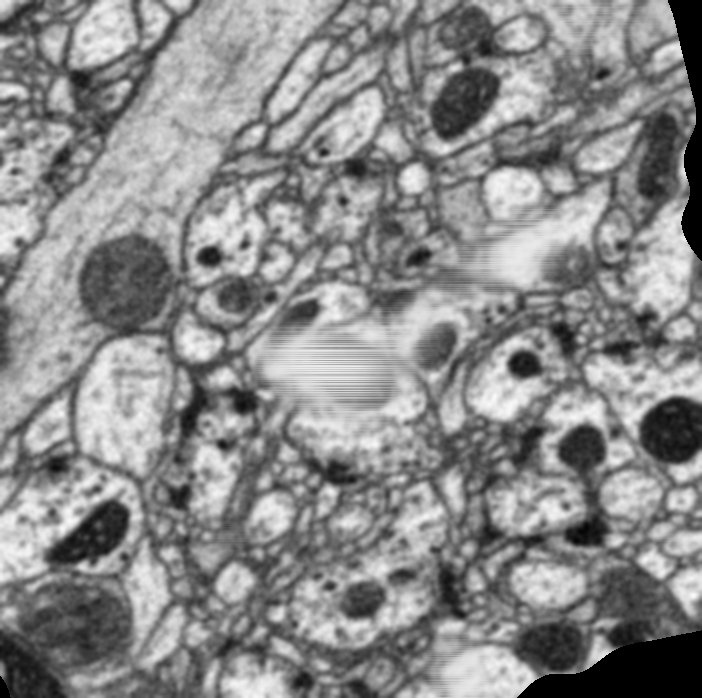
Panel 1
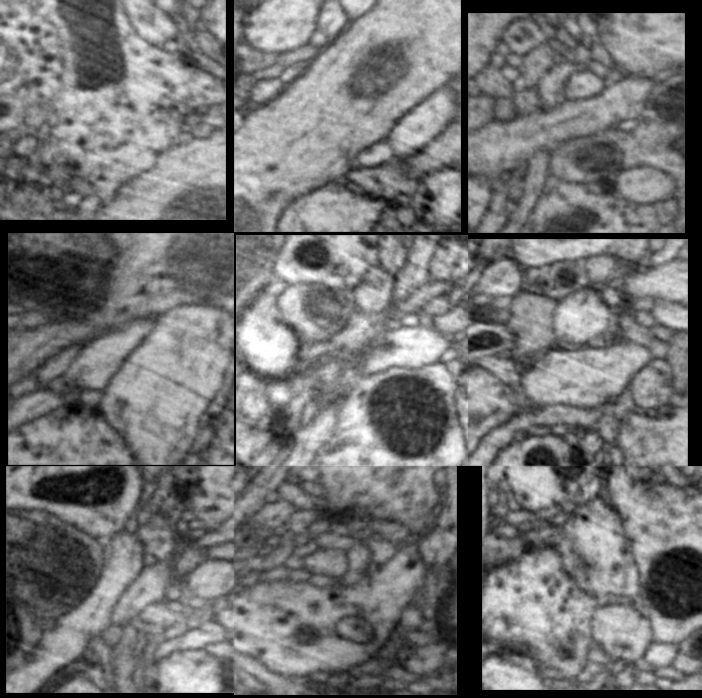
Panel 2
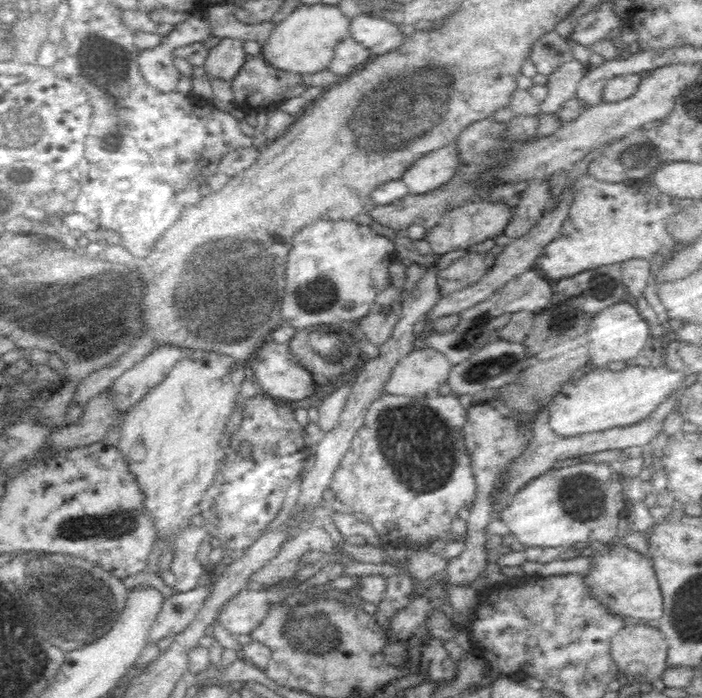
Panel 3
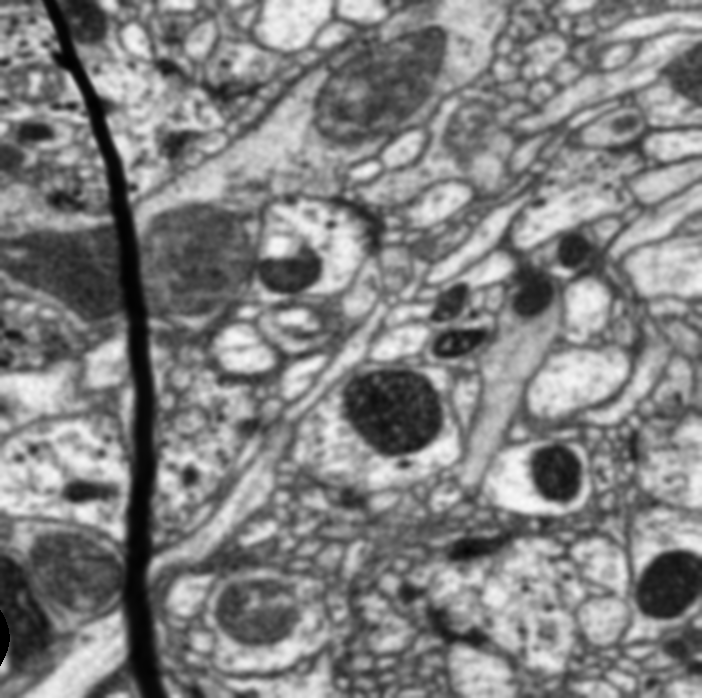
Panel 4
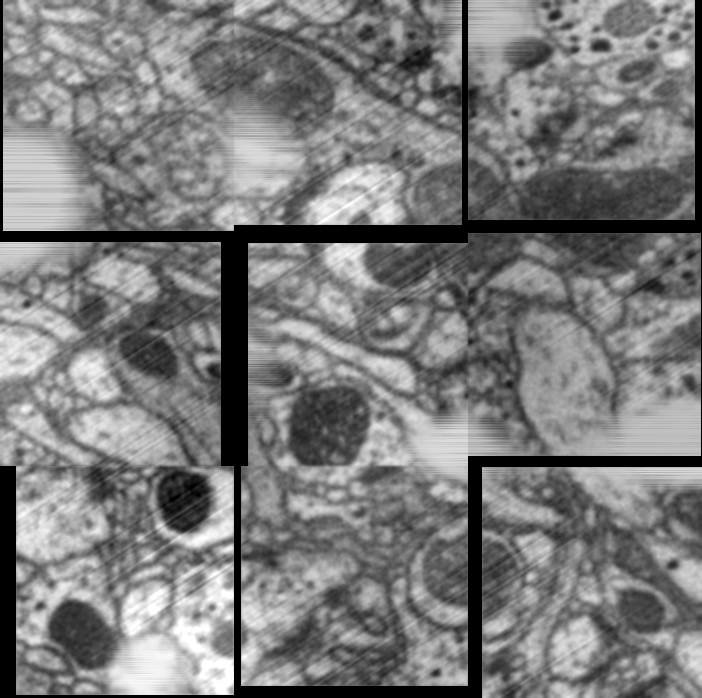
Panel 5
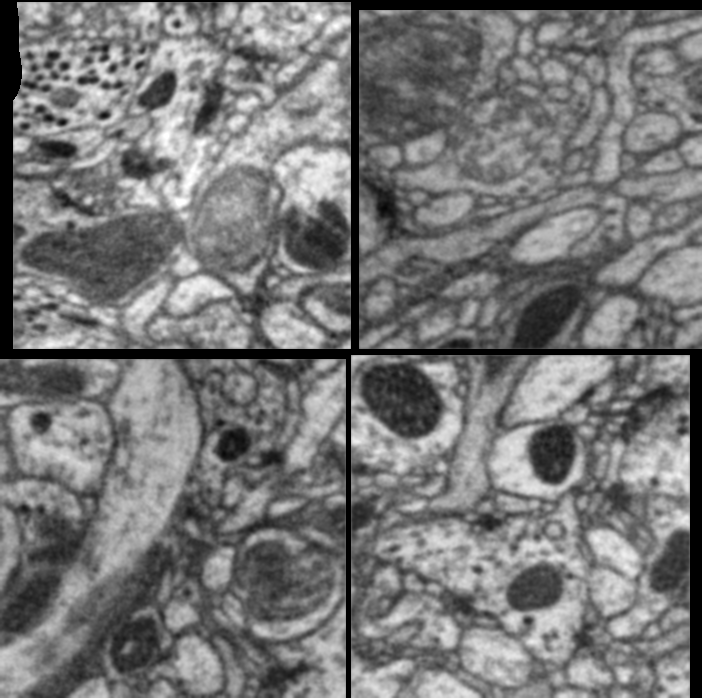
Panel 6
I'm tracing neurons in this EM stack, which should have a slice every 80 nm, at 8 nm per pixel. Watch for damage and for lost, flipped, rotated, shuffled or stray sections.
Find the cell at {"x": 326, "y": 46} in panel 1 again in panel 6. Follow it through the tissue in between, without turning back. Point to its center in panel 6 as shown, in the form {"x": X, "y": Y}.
{"x": 426, "y": 149}

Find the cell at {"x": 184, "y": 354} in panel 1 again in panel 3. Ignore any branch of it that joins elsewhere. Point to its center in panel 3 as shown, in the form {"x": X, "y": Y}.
{"x": 278, "y": 375}

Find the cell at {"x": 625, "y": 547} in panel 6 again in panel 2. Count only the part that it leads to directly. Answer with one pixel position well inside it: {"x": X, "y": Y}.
{"x": 594, "y": 548}

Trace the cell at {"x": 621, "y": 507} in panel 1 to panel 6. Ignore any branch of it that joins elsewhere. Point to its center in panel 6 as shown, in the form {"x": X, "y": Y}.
{"x": 611, "y": 592}

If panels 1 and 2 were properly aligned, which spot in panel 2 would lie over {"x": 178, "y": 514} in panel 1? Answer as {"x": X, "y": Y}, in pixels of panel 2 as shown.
{"x": 177, "y": 503}

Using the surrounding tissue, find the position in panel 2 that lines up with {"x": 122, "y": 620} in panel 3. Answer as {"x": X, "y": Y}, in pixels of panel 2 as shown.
{"x": 97, "y": 585}

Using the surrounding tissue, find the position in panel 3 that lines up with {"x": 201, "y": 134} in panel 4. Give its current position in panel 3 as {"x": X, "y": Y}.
{"x": 227, "y": 157}

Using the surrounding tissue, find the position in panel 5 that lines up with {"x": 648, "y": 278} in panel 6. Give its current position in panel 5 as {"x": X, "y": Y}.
{"x": 60, "y": 350}

